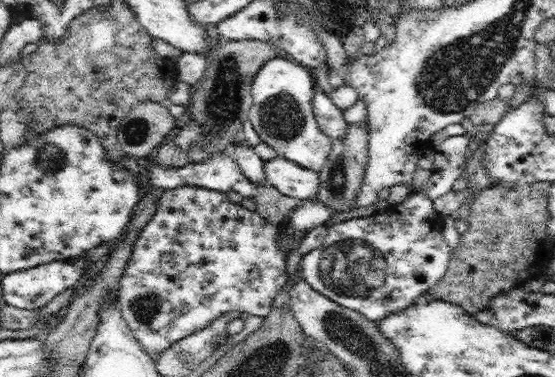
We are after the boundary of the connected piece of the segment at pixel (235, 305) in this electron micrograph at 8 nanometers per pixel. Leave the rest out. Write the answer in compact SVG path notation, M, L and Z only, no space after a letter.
M180 185L176 189L162 190L160 193L160 203L158 203L158 211L150 223L142 229L138 241L134 243L134 249L128 260L128 267L124 271L124 277L120 281L120 287L117 291L118 308L120 313L124 316L124 320L128 327L134 332L136 340L140 342L140 346L150 354L152 357L160 357L163 352L166 352L172 344L189 337L196 330L201 330L209 326L212 321L222 314L228 312L249 313L260 321L268 315L275 307L275 295L282 292L284 285L289 282L290 276L286 271L286 259L288 252L282 250L280 246L280 225L274 225L266 222L258 213L244 209L240 204L230 202L229 197L223 191L216 191L215 189L204 189L197 185Z

